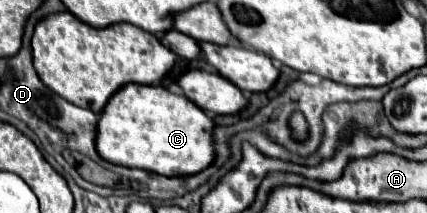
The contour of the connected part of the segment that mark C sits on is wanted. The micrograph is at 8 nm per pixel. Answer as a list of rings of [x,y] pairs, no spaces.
[[[129,83],[101,111],[95,141],[99,157],[109,163],[167,177],[193,175],[205,169],[215,157],[211,129],[211,117],[187,97],[175,95],[162,85]]]

